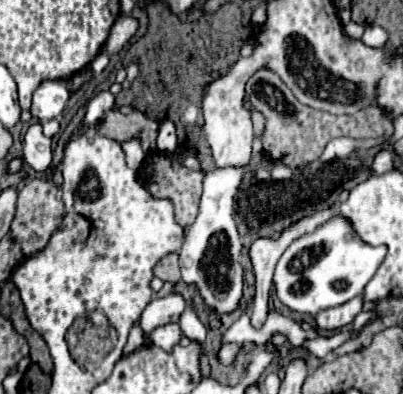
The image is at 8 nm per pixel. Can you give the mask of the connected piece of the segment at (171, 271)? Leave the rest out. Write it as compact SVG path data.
M162 258L156 266L154 266L154 274L160 280L168 280L168 282L178 282L180 280L180 270L178 270L178 258Z

